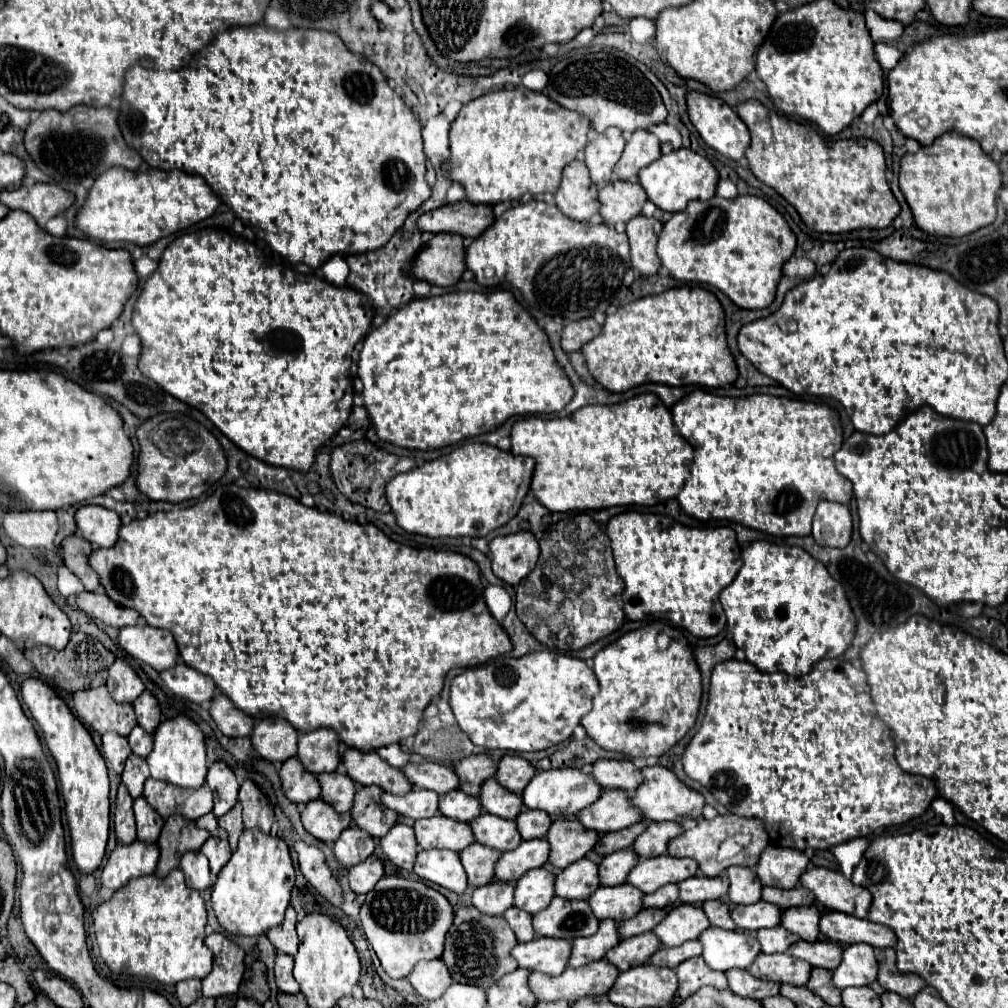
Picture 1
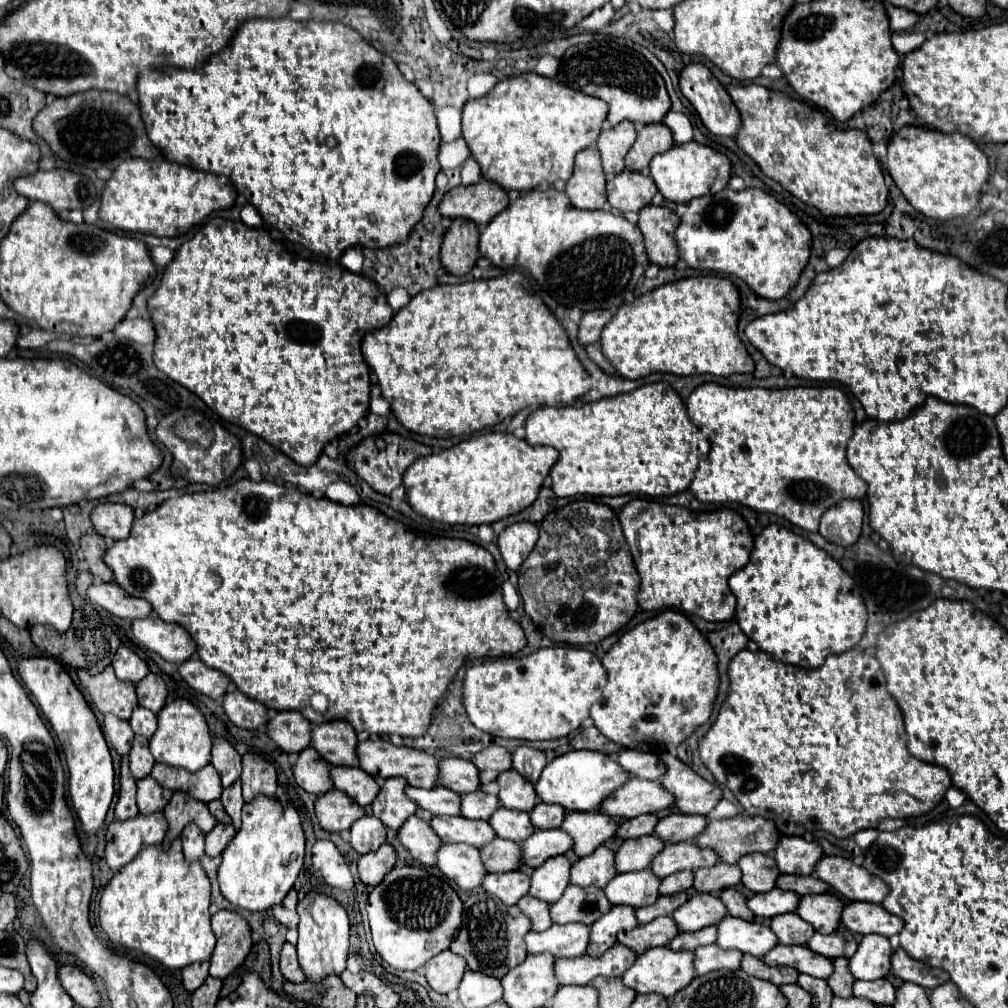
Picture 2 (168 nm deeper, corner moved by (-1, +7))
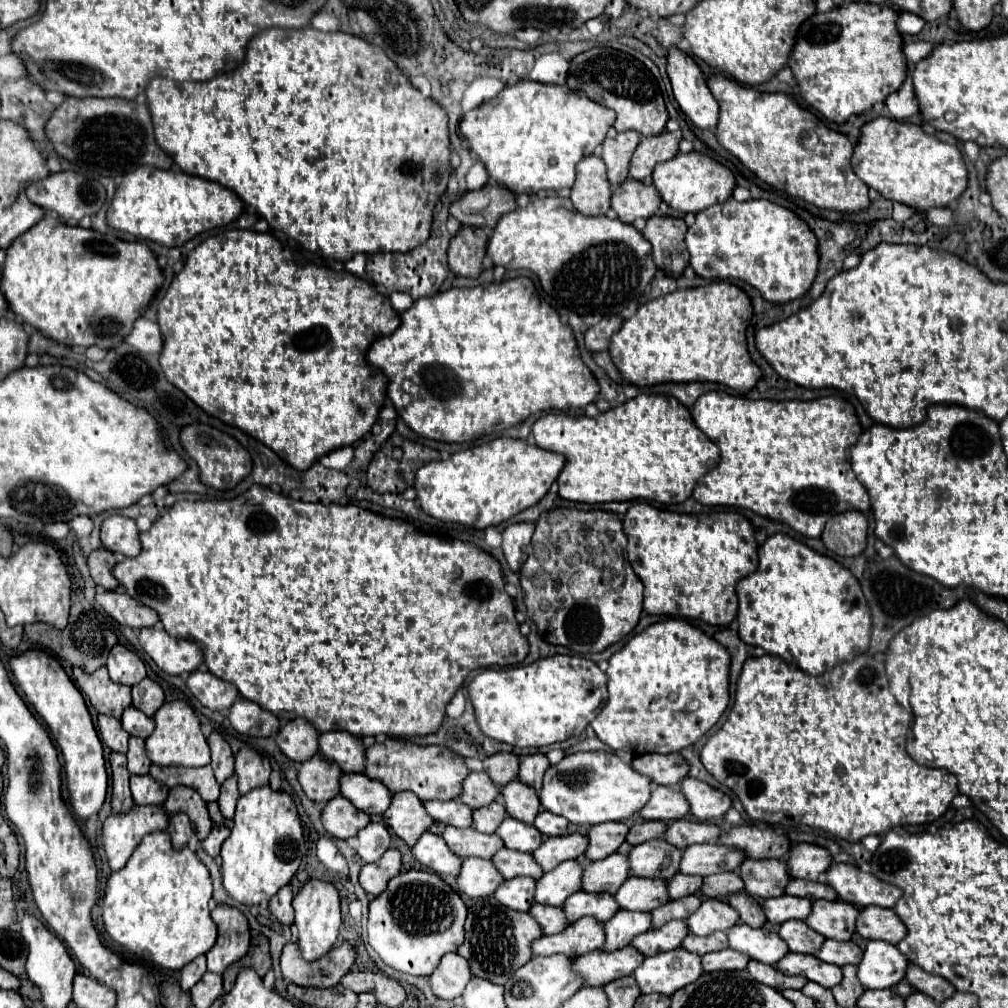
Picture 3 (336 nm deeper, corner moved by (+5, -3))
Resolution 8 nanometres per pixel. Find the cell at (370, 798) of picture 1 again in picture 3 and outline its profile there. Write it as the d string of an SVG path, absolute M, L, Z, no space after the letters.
M410 791L394 793L390 807L382 813L382 819L386 827L410 847L434 823L432 817L426 815L422 801Z

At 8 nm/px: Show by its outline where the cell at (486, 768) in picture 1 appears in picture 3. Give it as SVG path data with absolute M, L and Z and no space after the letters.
M494 753L484 759L484 771L492 779L494 785L504 787L518 775L518 763L520 759L512 753Z

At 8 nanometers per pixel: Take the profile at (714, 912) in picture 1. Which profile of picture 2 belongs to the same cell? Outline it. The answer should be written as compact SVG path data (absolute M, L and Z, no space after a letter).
M724 889L724 891L720 893L720 899L722 899L724 905L728 907L728 915L754 921L756 915L748 909L748 905L746 905L746 895L744 895L744 893L740 893L740 891L736 891L736 889Z

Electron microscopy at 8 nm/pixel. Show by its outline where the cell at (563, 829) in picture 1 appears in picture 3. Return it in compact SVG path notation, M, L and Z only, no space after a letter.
M598 823L598 825L592 825L586 831L588 847L586 847L584 855L590 861L598 861L598 859L604 859L604 857L612 855L624 843L626 833L628 833L626 823Z

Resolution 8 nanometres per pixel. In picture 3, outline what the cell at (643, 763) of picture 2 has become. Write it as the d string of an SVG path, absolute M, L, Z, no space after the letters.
M670 753L670 755L640 755L632 763L634 771L646 775L652 779L656 785L678 785L682 777L688 773L688 763L682 759L680 753Z

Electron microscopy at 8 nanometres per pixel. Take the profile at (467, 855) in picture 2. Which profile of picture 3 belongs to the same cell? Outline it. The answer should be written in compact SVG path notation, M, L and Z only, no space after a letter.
M466 857L462 859L460 873L456 877L458 891L466 897L488 897L504 881L502 875L494 869L492 861Z

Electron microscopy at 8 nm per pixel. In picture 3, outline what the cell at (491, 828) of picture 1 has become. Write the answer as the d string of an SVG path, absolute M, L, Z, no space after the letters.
M506 817L504 823L500 823L500 827L496 829L496 833L504 841L505 847L526 853L532 853L542 843L542 833L534 825L516 821L512 817Z

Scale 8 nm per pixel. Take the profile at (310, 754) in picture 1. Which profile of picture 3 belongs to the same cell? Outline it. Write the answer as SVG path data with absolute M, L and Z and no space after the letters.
M328 731L322 733L320 753L334 761L342 773L364 773L364 745L358 737L348 731Z

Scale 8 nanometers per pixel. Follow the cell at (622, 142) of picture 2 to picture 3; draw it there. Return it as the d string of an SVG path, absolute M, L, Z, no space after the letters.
M624 131L624 133L618 133L614 139L604 139L600 157L606 163L610 185L616 187L628 177L628 163L638 141L640 141L640 135L636 131Z

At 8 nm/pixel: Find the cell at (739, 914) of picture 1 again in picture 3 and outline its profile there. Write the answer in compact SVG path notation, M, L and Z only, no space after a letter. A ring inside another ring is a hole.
M790 895L772 897L772 899L766 899L762 903L766 919L770 923L778 923L778 925L782 921L790 921L790 919L806 919L810 913L810 907L812 907L810 899L790 897ZM772 919L782 919L782 921L772 921Z

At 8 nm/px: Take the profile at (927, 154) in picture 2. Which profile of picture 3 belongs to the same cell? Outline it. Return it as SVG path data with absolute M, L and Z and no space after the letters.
M878 117L862 127L862 137L852 155L854 173L890 201L904 203L918 213L948 207L968 187L968 169L956 145L924 133L920 125Z

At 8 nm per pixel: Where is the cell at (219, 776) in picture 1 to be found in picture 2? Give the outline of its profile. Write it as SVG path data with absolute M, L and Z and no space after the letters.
M216 737L214 739L212 765L220 773L220 779L222 779L224 787L232 785L240 777L240 771L242 771L242 767L240 767L240 753L224 737Z

